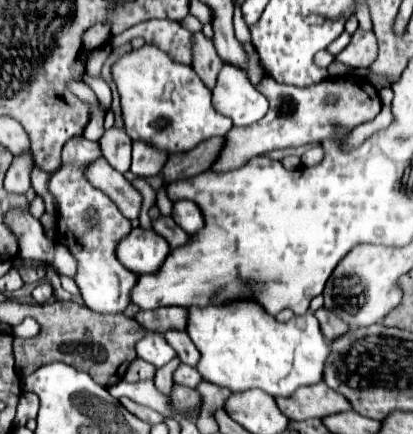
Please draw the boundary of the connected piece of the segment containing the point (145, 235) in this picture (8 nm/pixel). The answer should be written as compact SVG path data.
M140 227L132 229L132 233L118 245L120 263L136 275L158 273L168 255L170 247L166 245L166 239Z

